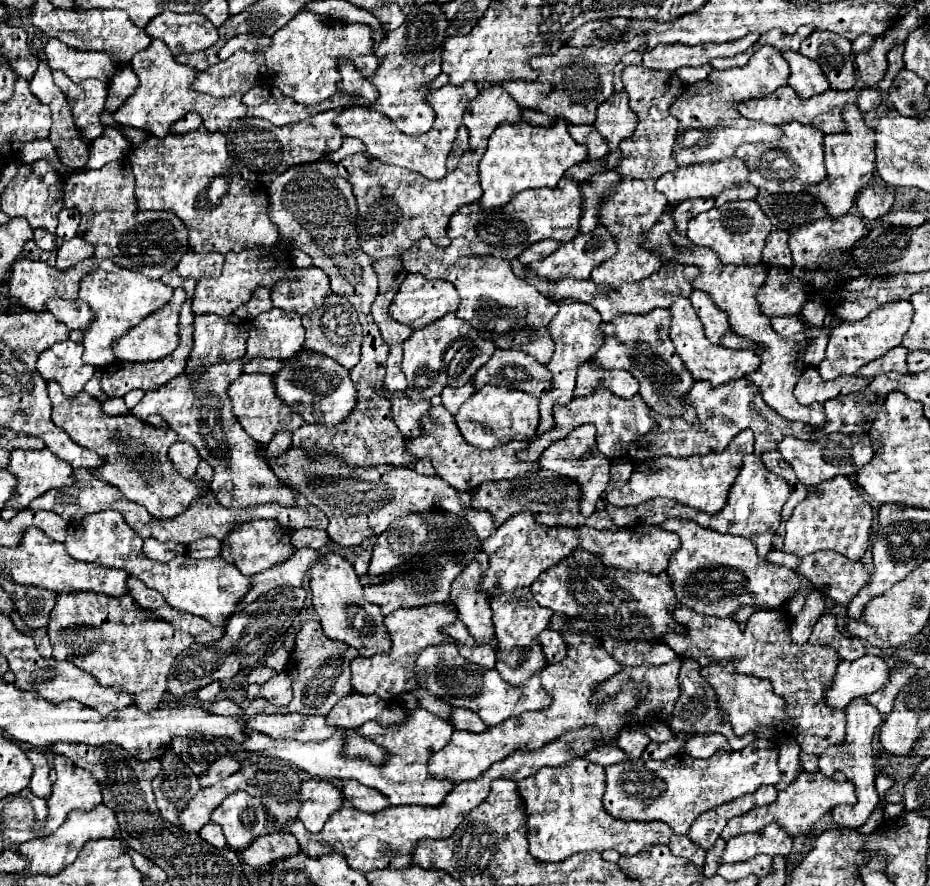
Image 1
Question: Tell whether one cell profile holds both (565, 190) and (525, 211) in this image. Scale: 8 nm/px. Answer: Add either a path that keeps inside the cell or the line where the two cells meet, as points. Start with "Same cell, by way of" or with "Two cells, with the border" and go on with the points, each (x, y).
Same cell, by way of (560, 201), (542, 214)

